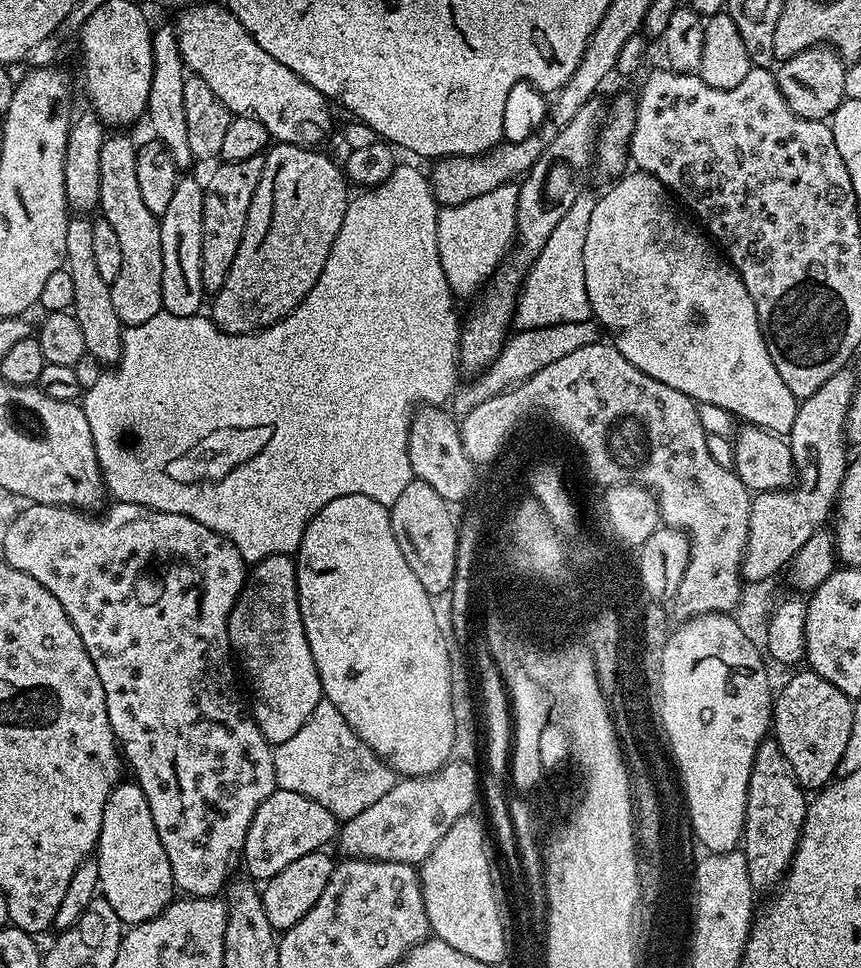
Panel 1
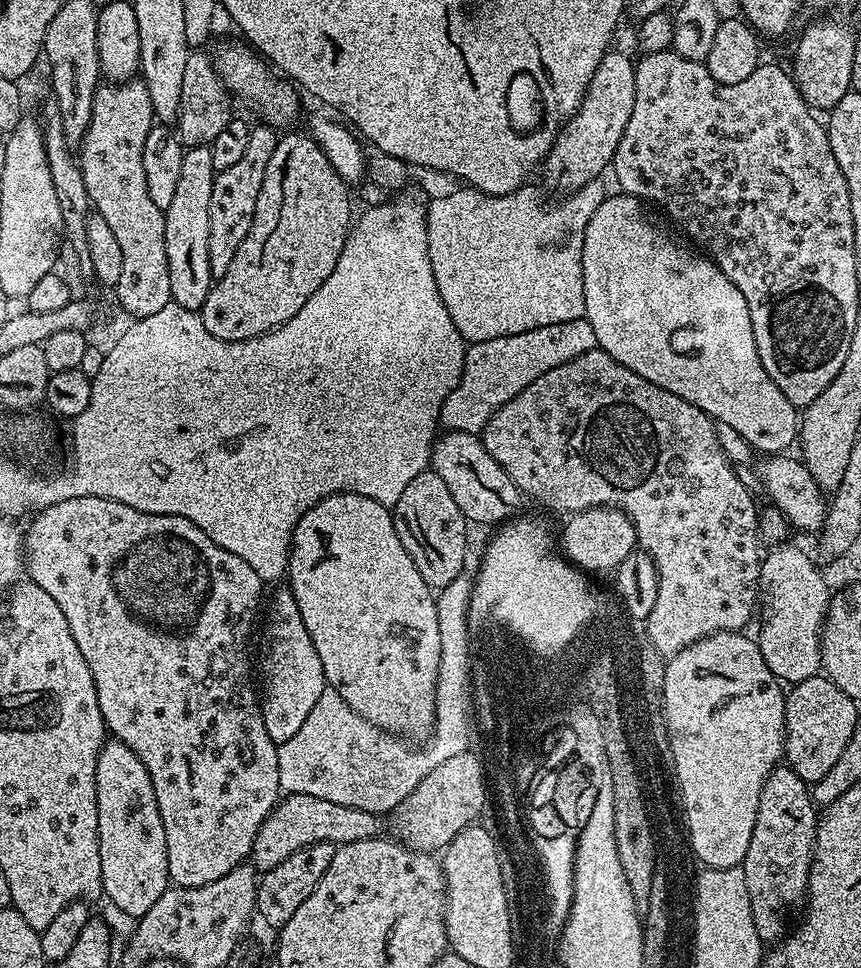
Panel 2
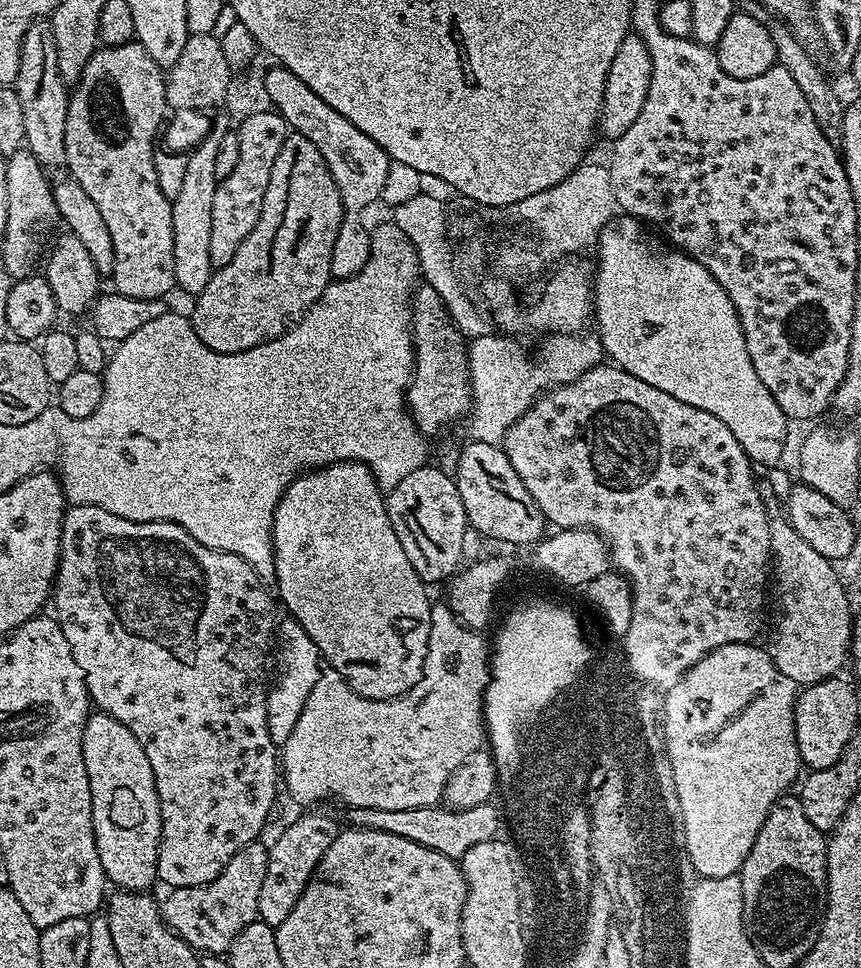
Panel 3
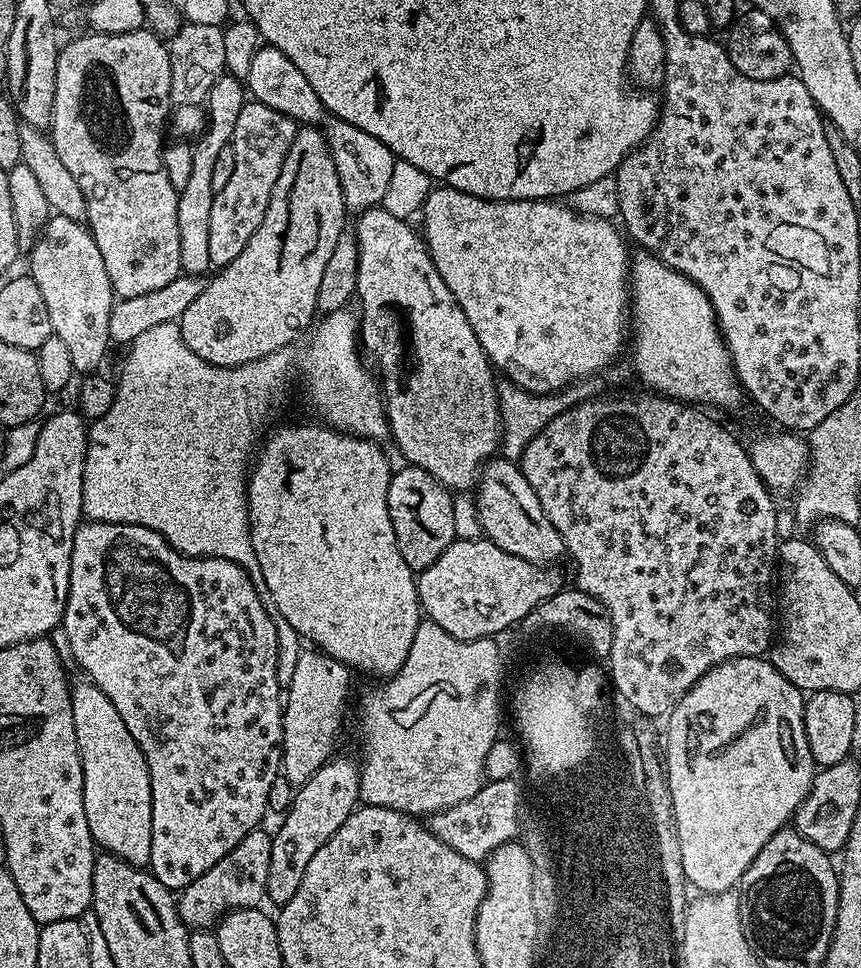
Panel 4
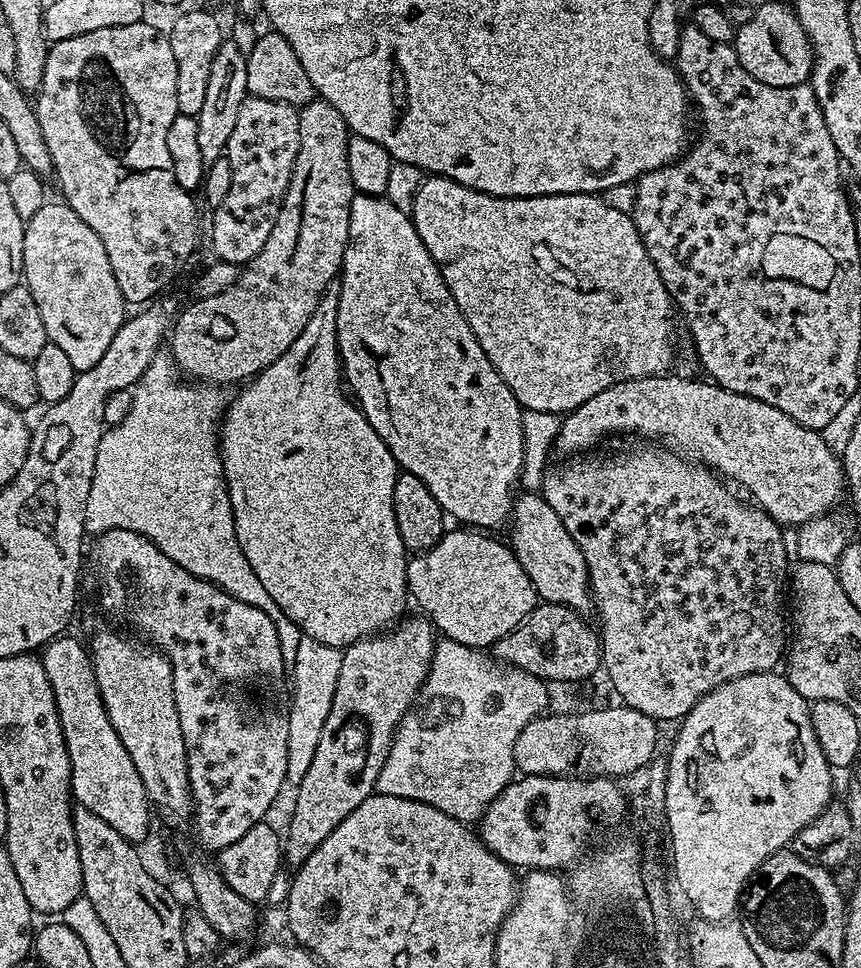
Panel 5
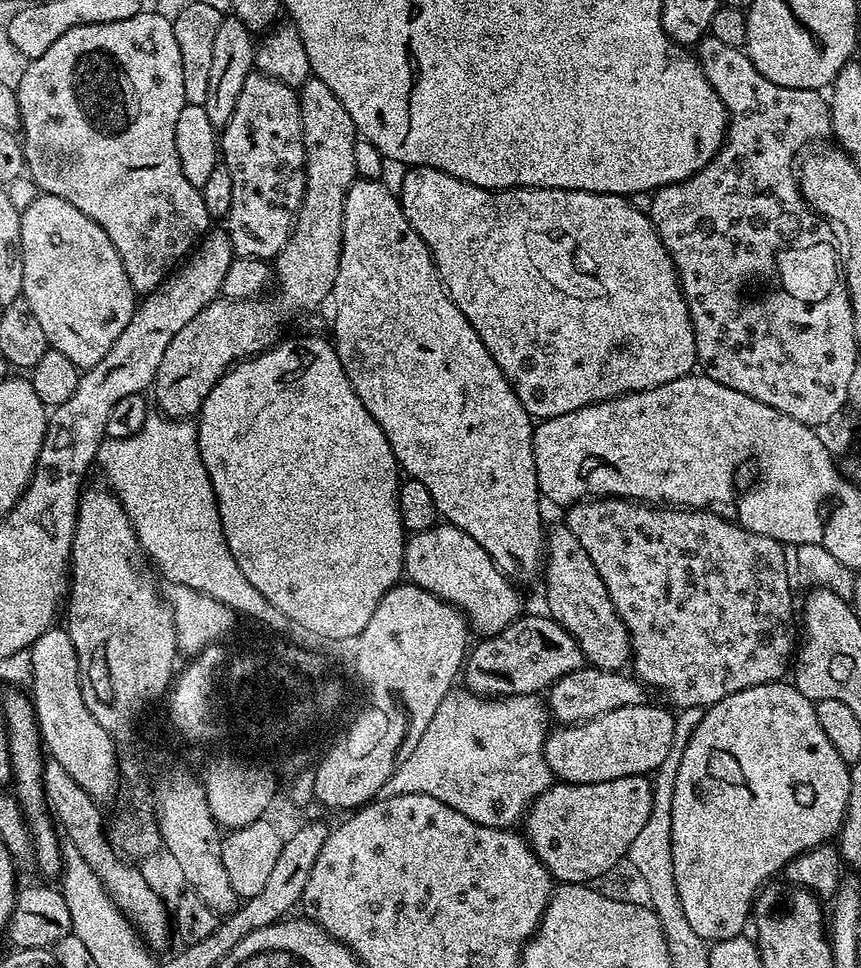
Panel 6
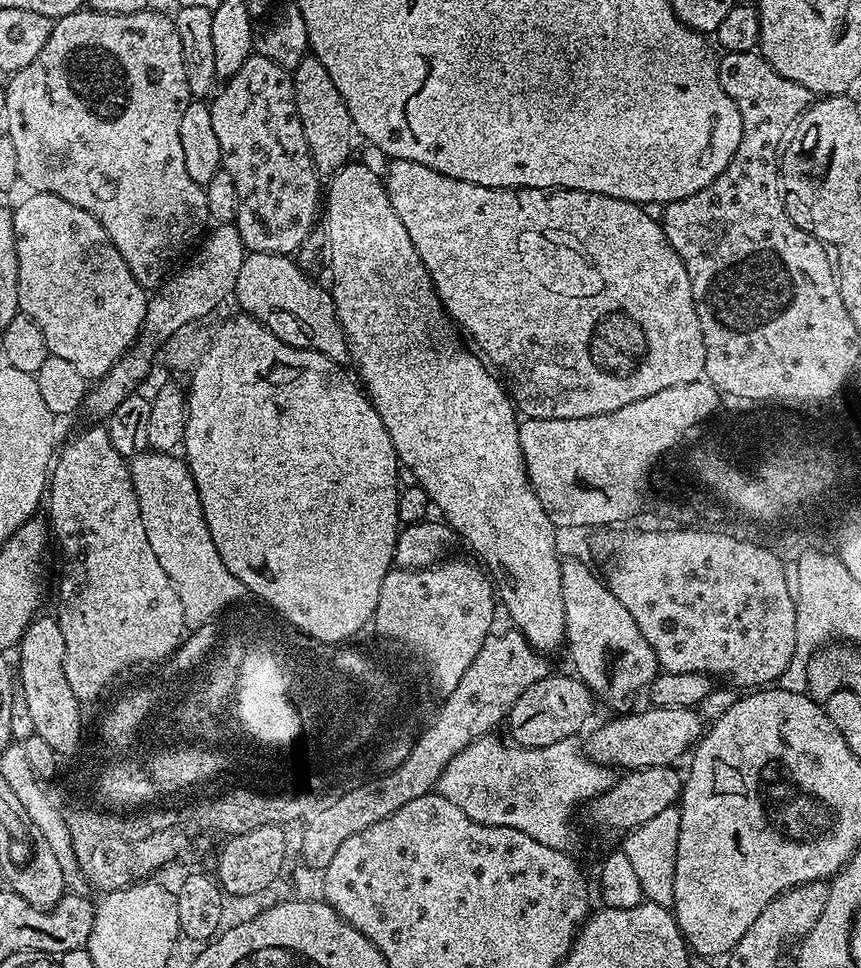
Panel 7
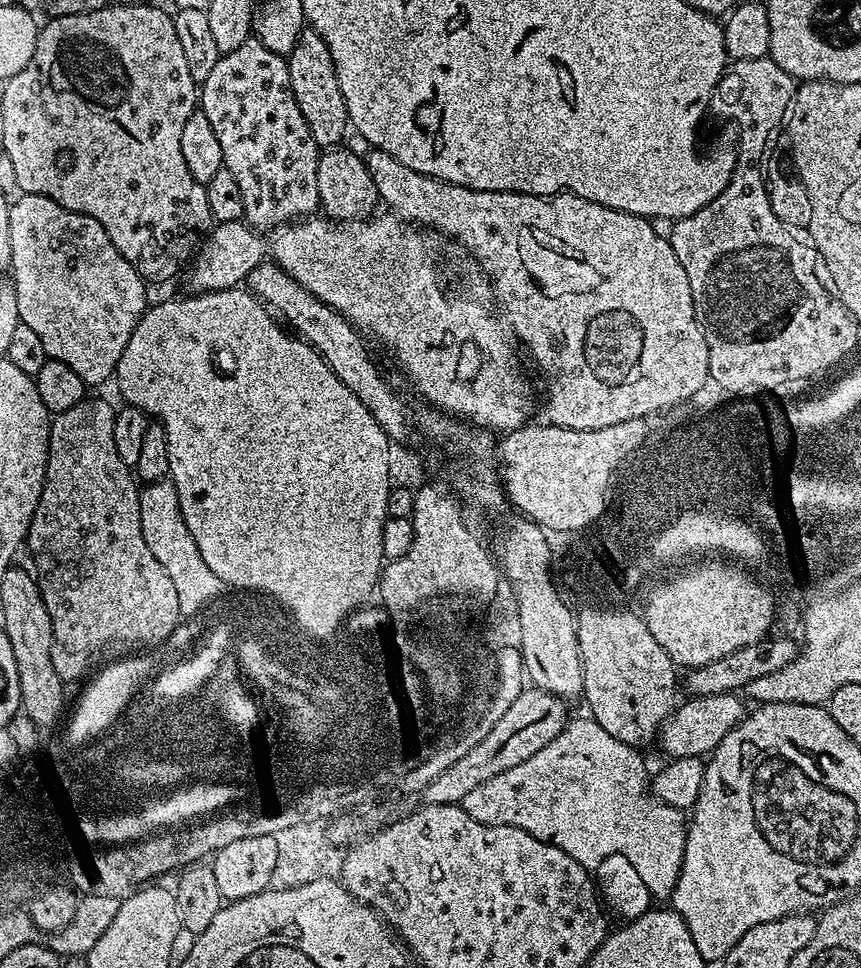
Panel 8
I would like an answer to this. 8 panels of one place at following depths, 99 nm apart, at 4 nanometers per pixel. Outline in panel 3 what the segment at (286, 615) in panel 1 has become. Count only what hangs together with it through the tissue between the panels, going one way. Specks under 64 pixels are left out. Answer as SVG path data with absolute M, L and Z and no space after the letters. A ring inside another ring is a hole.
M284 618L278 624L278 644L280 640L280 677L268 689L268 713L266 714L266 726L270 730L270 738L278 746L290 738L290 733L294 731L294 726L302 713L302 708L306 703L306 698L310 695L310 690L314 686L322 671L322 657L318 646L302 630L302 626L297 620Z

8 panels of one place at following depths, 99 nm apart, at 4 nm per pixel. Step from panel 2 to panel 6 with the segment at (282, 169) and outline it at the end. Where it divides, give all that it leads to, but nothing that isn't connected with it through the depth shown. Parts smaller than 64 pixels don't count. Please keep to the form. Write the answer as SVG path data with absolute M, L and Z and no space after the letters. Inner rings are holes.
M309 78L298 89L300 117L304 135L304 197L296 214L296 223L283 250L274 257L274 280L280 283L277 300L253 298L226 300L217 298L207 304L166 346L162 363L154 381L154 404L169 420L192 418L204 405L210 390L229 368L240 361L265 352L281 339L280 327L288 324L299 312L312 312L327 301L338 274L342 250L342 218L346 194L356 174L356 142L358 133L346 106L338 102L334 90L326 82Z

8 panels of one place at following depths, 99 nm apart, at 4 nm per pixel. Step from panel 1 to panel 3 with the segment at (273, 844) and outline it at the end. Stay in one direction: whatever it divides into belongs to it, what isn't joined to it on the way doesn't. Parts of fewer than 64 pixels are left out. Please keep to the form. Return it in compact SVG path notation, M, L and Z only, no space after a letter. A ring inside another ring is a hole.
M489 802L470 806L469 808L453 808L451 806L418 806L414 810L370 810L369 808L348 808L347 823L354 828L373 828L386 830L388 834L398 834L398 838L410 838L410 842L418 842L418 846L426 846L430 850L438 850L438 854L446 854L451 860L459 861L461 856L470 850L470 846L478 846L478 842L486 842L497 835L502 826L502 816L497 805Z

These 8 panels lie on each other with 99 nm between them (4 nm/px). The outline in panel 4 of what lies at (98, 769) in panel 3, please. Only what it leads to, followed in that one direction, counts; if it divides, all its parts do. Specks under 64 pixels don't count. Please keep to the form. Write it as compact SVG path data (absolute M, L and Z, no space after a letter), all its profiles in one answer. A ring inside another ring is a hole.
M87 678L71 685L72 709L74 710L74 730L78 738L78 750L82 762L82 778L84 779L84 805L86 806L86 822L90 826L92 839L103 851L122 858L128 864L147 865L150 858L150 834L152 833L152 787L148 764L144 760L144 751L138 742L126 730L126 722L122 722L122 714L114 710L114 702L98 690L98 686Z

